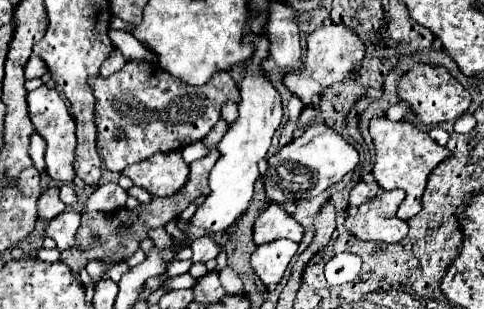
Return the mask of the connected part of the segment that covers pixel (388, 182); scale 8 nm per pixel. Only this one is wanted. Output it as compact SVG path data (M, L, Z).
M372 118L370 120L370 136L376 146L376 162L372 168L372 174L380 188L394 190L402 188L406 192L406 198L402 200L398 208L398 218L408 220L420 212L420 198L428 180L428 174L450 156L450 152L444 146L438 146L426 132L418 130L410 122L390 122L388 118Z

